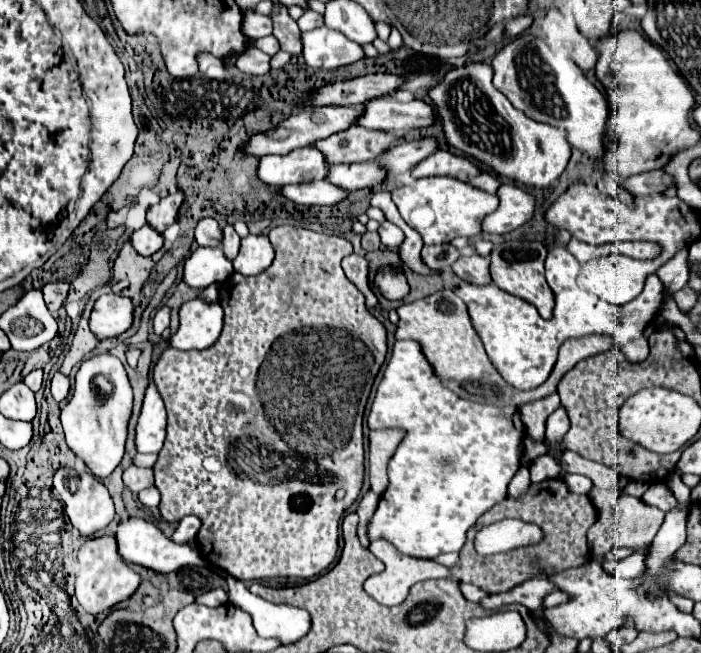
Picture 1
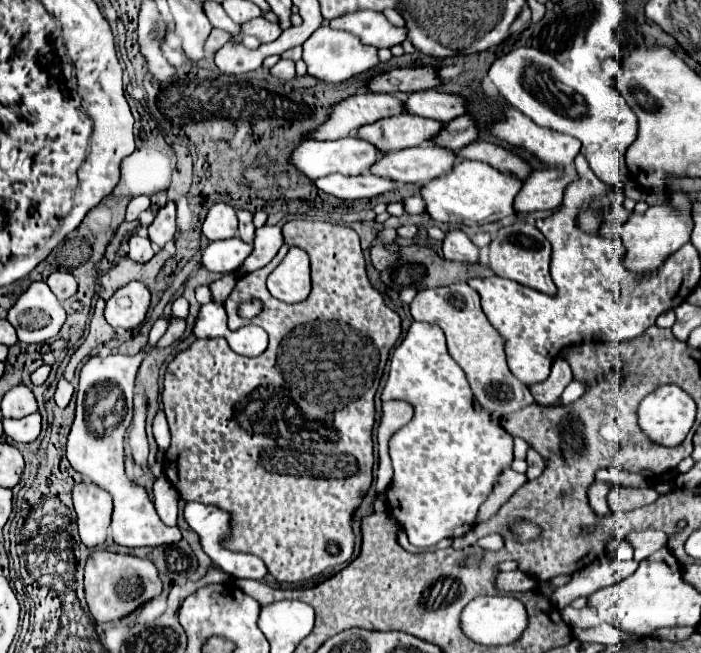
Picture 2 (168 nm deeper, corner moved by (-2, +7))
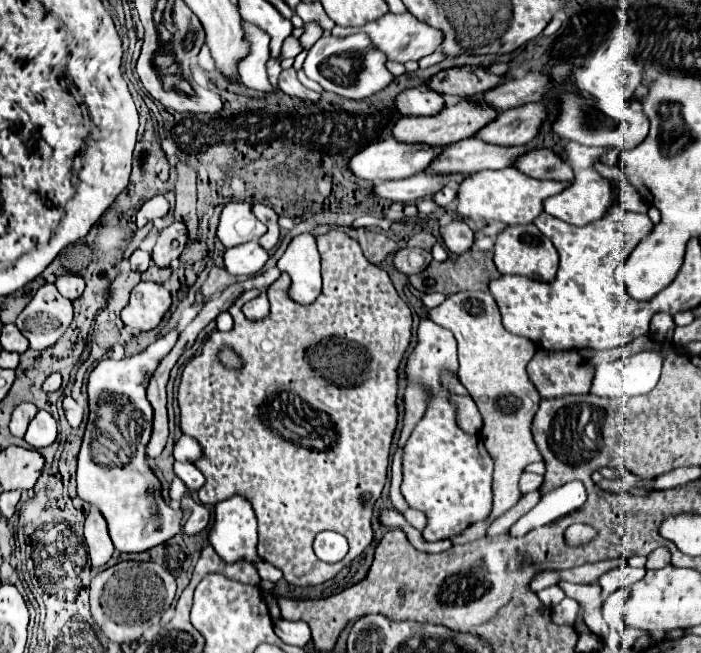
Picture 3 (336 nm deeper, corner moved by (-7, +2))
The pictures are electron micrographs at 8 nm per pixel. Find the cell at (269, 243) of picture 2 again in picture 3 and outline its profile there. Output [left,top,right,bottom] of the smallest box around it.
[277,234,321,304]

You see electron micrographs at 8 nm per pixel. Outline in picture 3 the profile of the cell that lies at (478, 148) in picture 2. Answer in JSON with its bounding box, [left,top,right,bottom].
[515,150,573,180]

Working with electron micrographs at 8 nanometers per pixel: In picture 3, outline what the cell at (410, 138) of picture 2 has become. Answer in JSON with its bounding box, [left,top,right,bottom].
[393,98,499,144]

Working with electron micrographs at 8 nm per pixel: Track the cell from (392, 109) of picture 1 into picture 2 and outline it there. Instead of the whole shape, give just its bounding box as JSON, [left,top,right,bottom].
[404,89,466,123]

